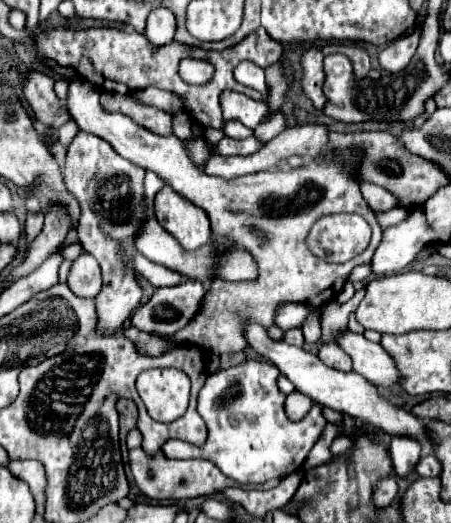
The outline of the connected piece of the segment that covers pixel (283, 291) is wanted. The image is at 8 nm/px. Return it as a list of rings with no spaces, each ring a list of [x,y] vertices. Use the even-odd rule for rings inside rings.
[[[74,78],[70,82],[66,108],[80,130],[98,134],[110,142],[118,154],[146,170],[156,172],[174,190],[184,194],[196,206],[204,208],[214,226],[216,242],[234,242],[244,250],[250,250],[258,262],[258,282],[212,282],[210,294],[206,294],[206,306],[202,306],[202,314],[194,318],[186,330],[180,330],[174,334],[174,338],[170,338],[178,344],[192,342],[212,354],[240,352],[246,348],[246,338],[242,338],[242,330],[238,330],[238,310],[242,310],[242,314],[254,314],[254,318],[268,328],[274,326],[276,312],[286,302],[320,306],[324,300],[328,302],[342,292],[352,268],[370,262],[376,246],[380,244],[382,228],[360,194],[360,182],[354,178],[360,160],[358,150],[344,150],[340,152],[338,160],[334,160],[334,152],[328,152],[326,156],[322,154],[312,164],[298,170],[270,170],[262,174],[248,174],[246,178],[236,178],[234,182],[222,182],[222,178],[210,178],[204,174],[188,158],[184,144],[176,136],[158,136],[144,126],[138,126],[124,114],[104,112],[98,102],[98,90],[82,78]],[[336,212],[360,214],[372,228],[370,246],[344,264],[320,262],[320,258],[314,256],[306,244],[312,224],[318,218]],[[254,228],[266,232],[268,240],[256,238]]]

